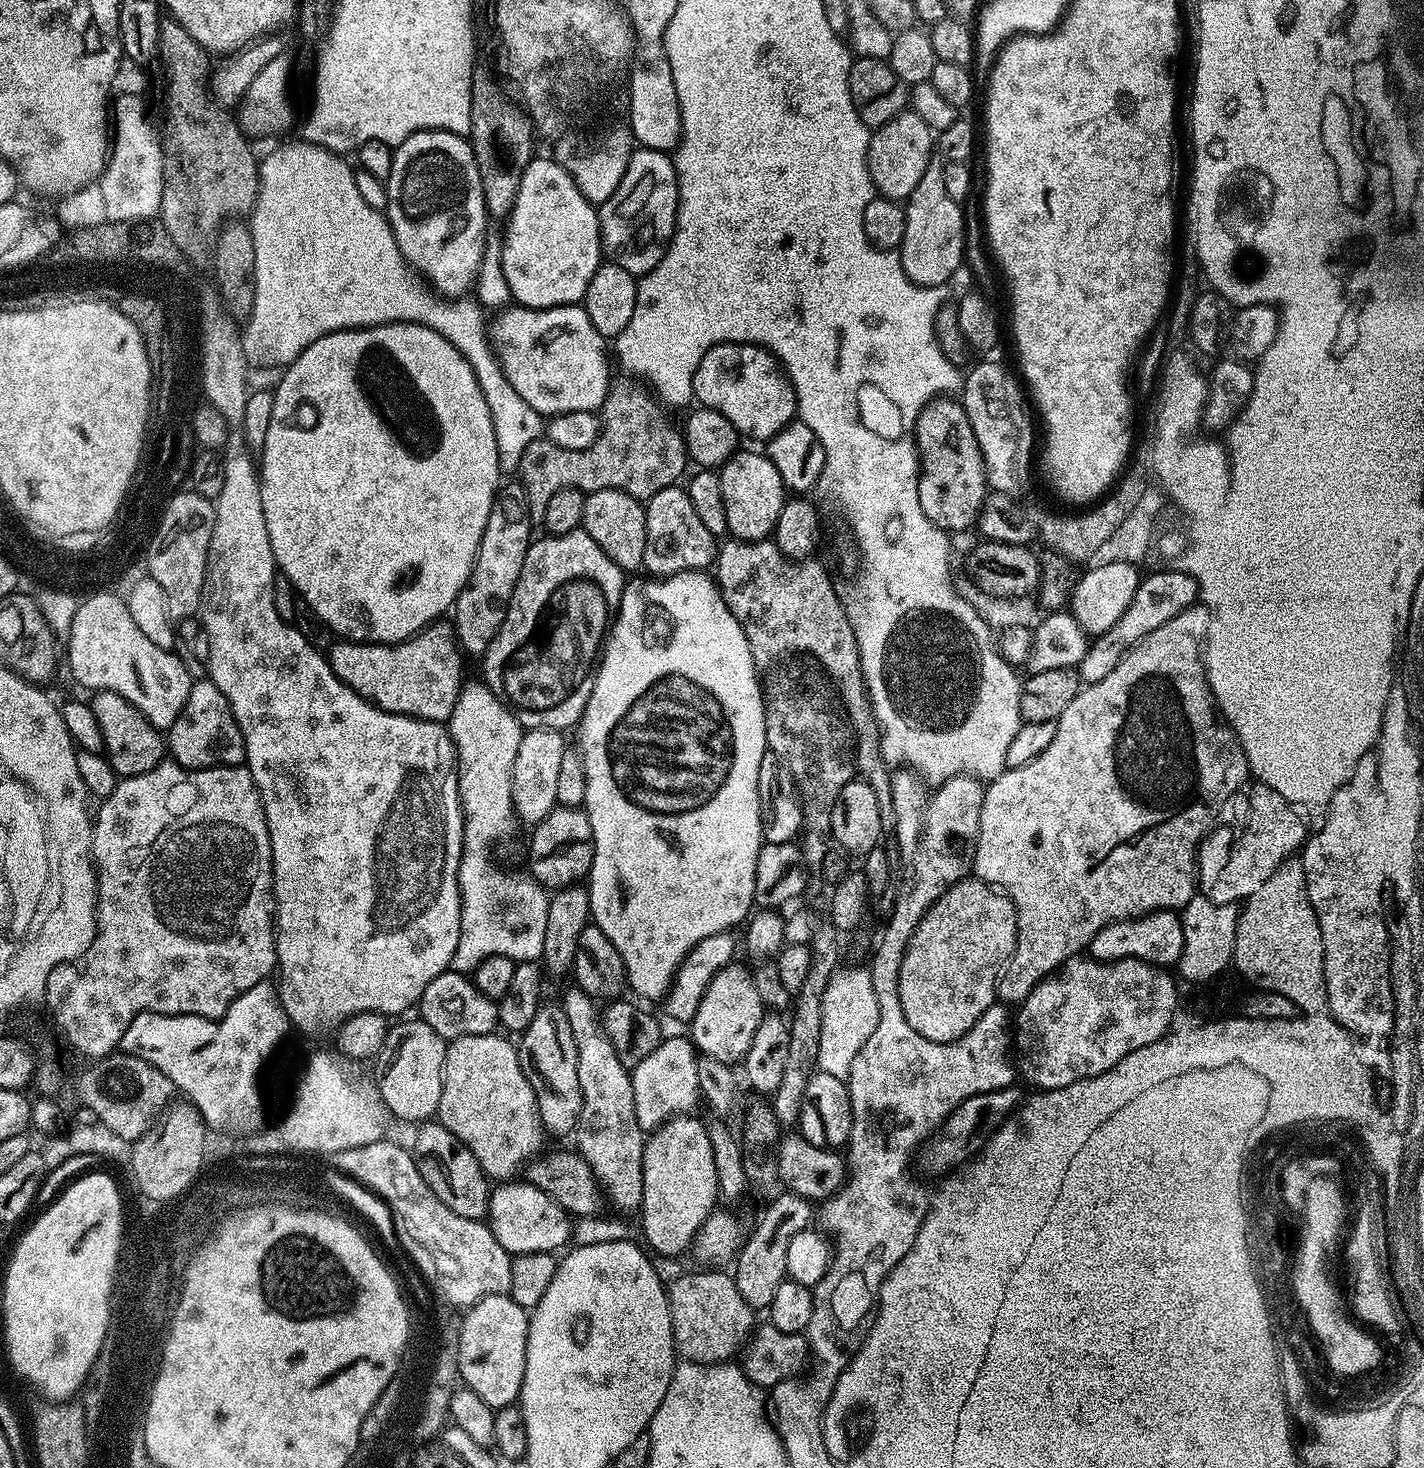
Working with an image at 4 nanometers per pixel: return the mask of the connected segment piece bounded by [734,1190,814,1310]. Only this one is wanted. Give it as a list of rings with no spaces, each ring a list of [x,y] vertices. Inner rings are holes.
[[[784,1190],[777,1200],[772,1200],[768,1204],[768,1209],[764,1212],[764,1217],[760,1220],[760,1225],[756,1229],[747,1233],[746,1239],[743,1241],[743,1247],[734,1260],[734,1279],[738,1286],[738,1294],[742,1294],[742,1298],[746,1298],[746,1302],[753,1310],[766,1310],[770,1306],[770,1302],[774,1302],[774,1294],[778,1291],[778,1286],[782,1286],[782,1282],[787,1277],[786,1270],[786,1253],[790,1247],[790,1238],[794,1238],[794,1234],[798,1234],[802,1229],[809,1227],[810,1221],[813,1219],[814,1208],[807,1199],[796,1196],[795,1193]]]

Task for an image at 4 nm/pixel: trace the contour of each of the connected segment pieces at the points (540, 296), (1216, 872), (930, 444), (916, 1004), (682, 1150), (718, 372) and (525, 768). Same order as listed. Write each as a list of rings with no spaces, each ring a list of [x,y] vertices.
[[[537,155],[531,159],[529,164],[525,166],[524,173],[521,176],[521,184],[518,186],[517,196],[513,200],[512,211],[506,217],[506,223],[504,225],[508,225],[504,228],[504,244],[501,243],[499,245],[500,253],[502,254],[502,270],[506,274],[511,299],[517,305],[525,308],[557,308],[563,304],[579,305],[586,294],[586,286],[590,286],[590,278],[594,278],[594,274],[600,269],[602,263],[600,217],[593,204],[578,190],[578,186],[572,181],[572,175],[554,158],[548,157],[547,160],[546,157],[539,156]]]
[[[1259,782],[1245,783],[1220,811],[1215,828],[1198,847],[1198,892],[1214,903],[1236,904],[1248,899],[1270,874],[1274,874],[1292,851],[1304,842],[1300,838],[1300,820],[1293,816],[1291,803]]]
[[[937,398],[924,407],[916,419],[914,439],[920,457],[920,481],[918,482],[918,502],[922,502],[922,514],[946,533],[967,532],[977,523],[980,511],[990,489],[984,478],[984,459],[974,438],[974,426],[966,418],[963,403],[956,398]]]
[[[903,954],[899,970],[899,994],[906,1020],[918,1034],[938,1043],[948,1043],[966,1034],[975,1022],[997,1001],[997,982],[1003,972],[998,968],[908,968],[908,955]]]
[[[692,1114],[673,1116],[644,1142],[644,1197],[640,1203],[638,1219],[644,1223],[643,1243],[660,1256],[676,1256],[684,1251],[687,1253],[693,1247],[696,1232],[717,1207],[716,1198],[720,1188],[710,1138],[707,1137],[705,1121],[695,1120],[694,1117]]]
[[[716,344],[694,370],[692,394],[697,405],[722,414],[741,437],[766,442],[797,419],[796,391],[779,360],[756,344]]]
[[[530,728],[524,732],[522,742],[518,742],[518,758],[514,758],[512,771],[512,807],[516,815],[528,826],[542,823],[557,807],[556,786],[562,754],[566,751],[565,733],[554,728]]]

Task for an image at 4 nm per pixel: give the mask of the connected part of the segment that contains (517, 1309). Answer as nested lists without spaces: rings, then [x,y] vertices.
[[[505,1294],[502,1296],[487,1296],[472,1305],[463,1313],[461,1319],[461,1336],[458,1338],[458,1356],[457,1366],[459,1368],[459,1379],[462,1381],[463,1387],[474,1390],[474,1394],[478,1394],[478,1398],[482,1398],[482,1402],[486,1402],[492,1408],[507,1408],[515,1405],[520,1399],[520,1391],[522,1390],[522,1374],[526,1374],[526,1338],[528,1337],[528,1318],[529,1313],[522,1306],[518,1306],[518,1302],[514,1302],[512,1297]]]

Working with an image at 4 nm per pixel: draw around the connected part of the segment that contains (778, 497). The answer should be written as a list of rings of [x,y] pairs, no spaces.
[[[737,450],[725,464],[718,469],[722,482],[722,494],[726,506],[727,535],[738,540],[766,540],[776,531],[778,514],[782,514],[782,506],[786,499],[786,489],[778,470],[774,470],[774,462],[768,460],[763,451],[744,452]]]

